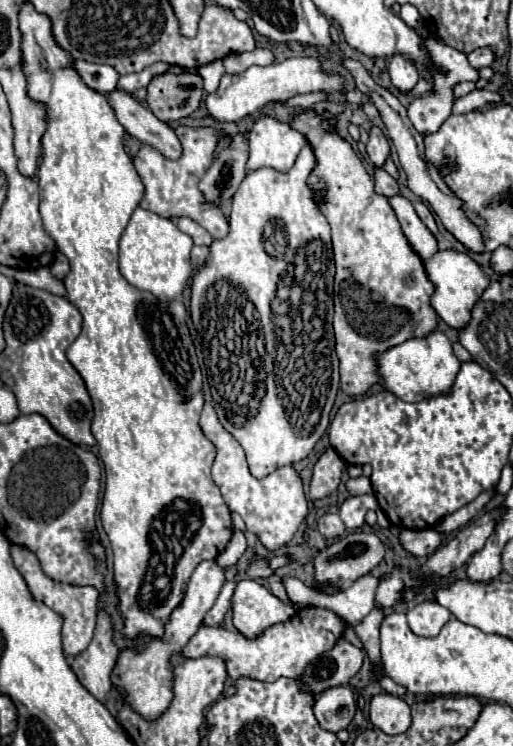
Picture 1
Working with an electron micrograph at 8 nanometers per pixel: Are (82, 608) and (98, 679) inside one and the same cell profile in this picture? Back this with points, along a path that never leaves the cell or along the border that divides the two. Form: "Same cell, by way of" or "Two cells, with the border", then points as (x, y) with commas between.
Two cells, with the border (68, 659), (78, 657), (91, 644), (95, 632), (98, 613)

